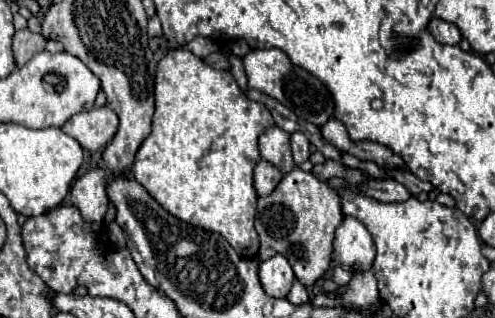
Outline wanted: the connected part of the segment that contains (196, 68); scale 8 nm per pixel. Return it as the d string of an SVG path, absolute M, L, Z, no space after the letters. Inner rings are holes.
M171 48L157 66L153 130L135 156L133 176L169 214L191 226L221 234L241 256L255 258L259 236L253 226L257 210L253 168L261 160L257 140L271 126L275 126L271 112L263 104L249 100L231 72L211 68L187 48Z

